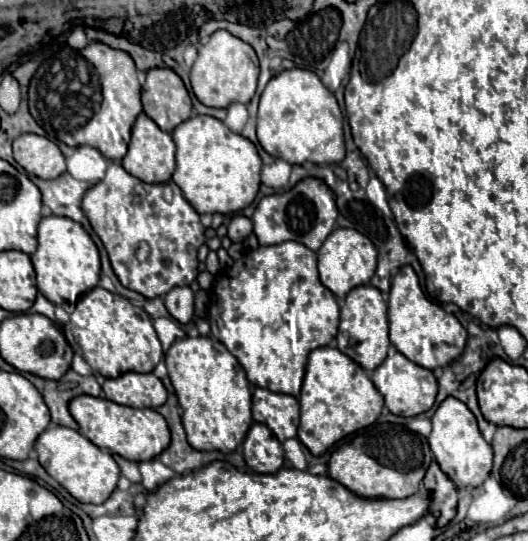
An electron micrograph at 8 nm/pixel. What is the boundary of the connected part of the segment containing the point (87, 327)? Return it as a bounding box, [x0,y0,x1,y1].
[63,287,163,379]

